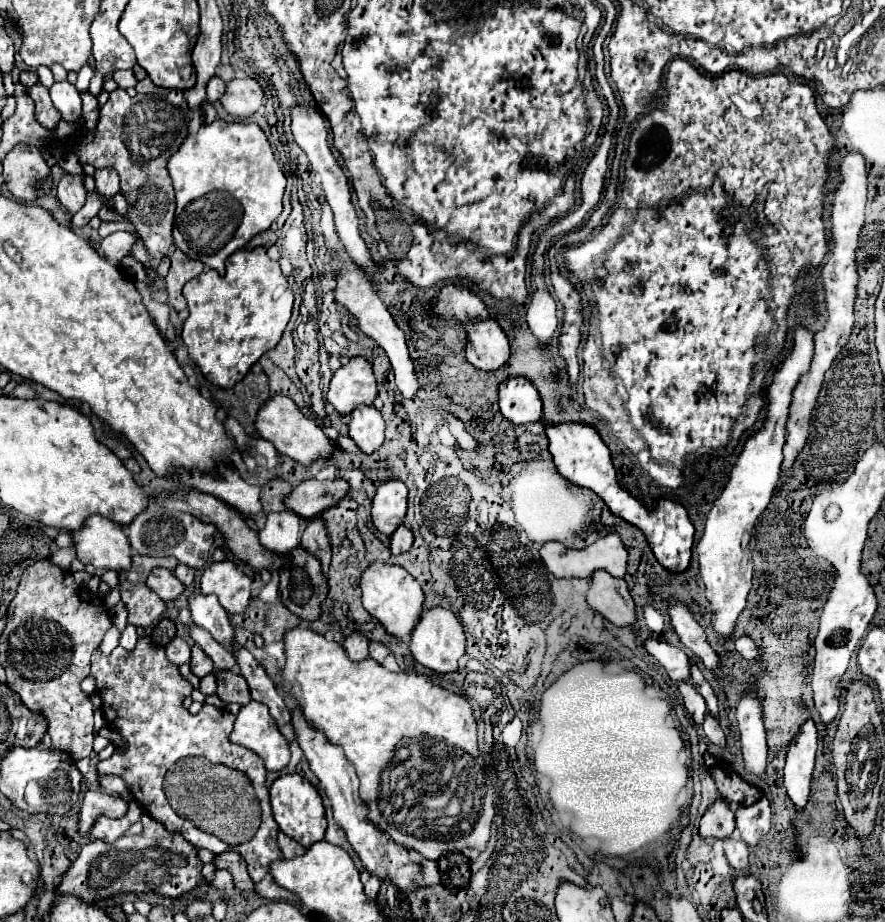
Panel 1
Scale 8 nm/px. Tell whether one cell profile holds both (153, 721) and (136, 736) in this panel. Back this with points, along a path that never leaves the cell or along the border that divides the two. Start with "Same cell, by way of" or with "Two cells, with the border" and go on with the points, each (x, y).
Same cell, by way of (139, 736)

